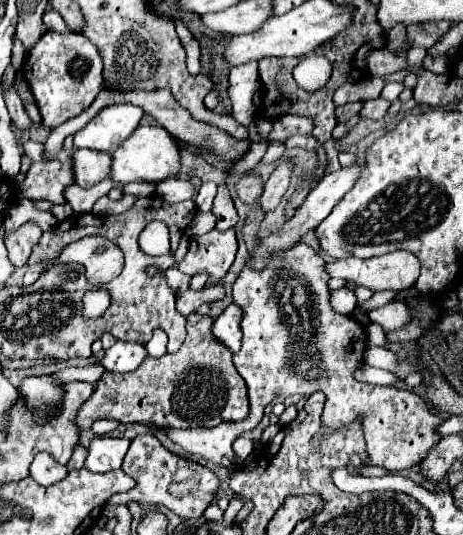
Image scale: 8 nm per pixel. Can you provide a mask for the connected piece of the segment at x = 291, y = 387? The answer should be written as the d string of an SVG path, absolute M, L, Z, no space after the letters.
M295 245L293 249L285 253L277 253L269 269L265 271L253 271L243 269L233 285L233 303L241 307L243 319L241 319L241 331L243 331L243 345L241 351L233 355L233 363L239 371L239 375L245 379L249 389L249 415L243 421L237 423L221 423L213 429L161 429L167 433L173 443L183 447L187 453L195 453L211 463L229 467L229 469L241 469L243 461L239 461L233 453L233 441L245 433L257 427L257 423L263 419L263 411L269 403L277 399L277 395L291 397L291 395L311 395L315 391L323 391L327 400L323 411L323 423L327 427L343 427L355 419L363 421L365 441L367 441L367 457L369 461L365 465L369 467L383 467L387 471L401 471L409 469L421 463L421 459L427 455L427 451L441 439L441 435L435 431L435 427L441 423L439 415L431 413L429 403L421 399L419 395L395 389L395 387L377 387L359 383L353 379L353 371L363 363L363 351L365 351L365 329L361 323L355 323L353 317L339 315L333 311L329 297L331 291L327 287L329 275L323 271L325 259L319 251L311 249L309 245Z

